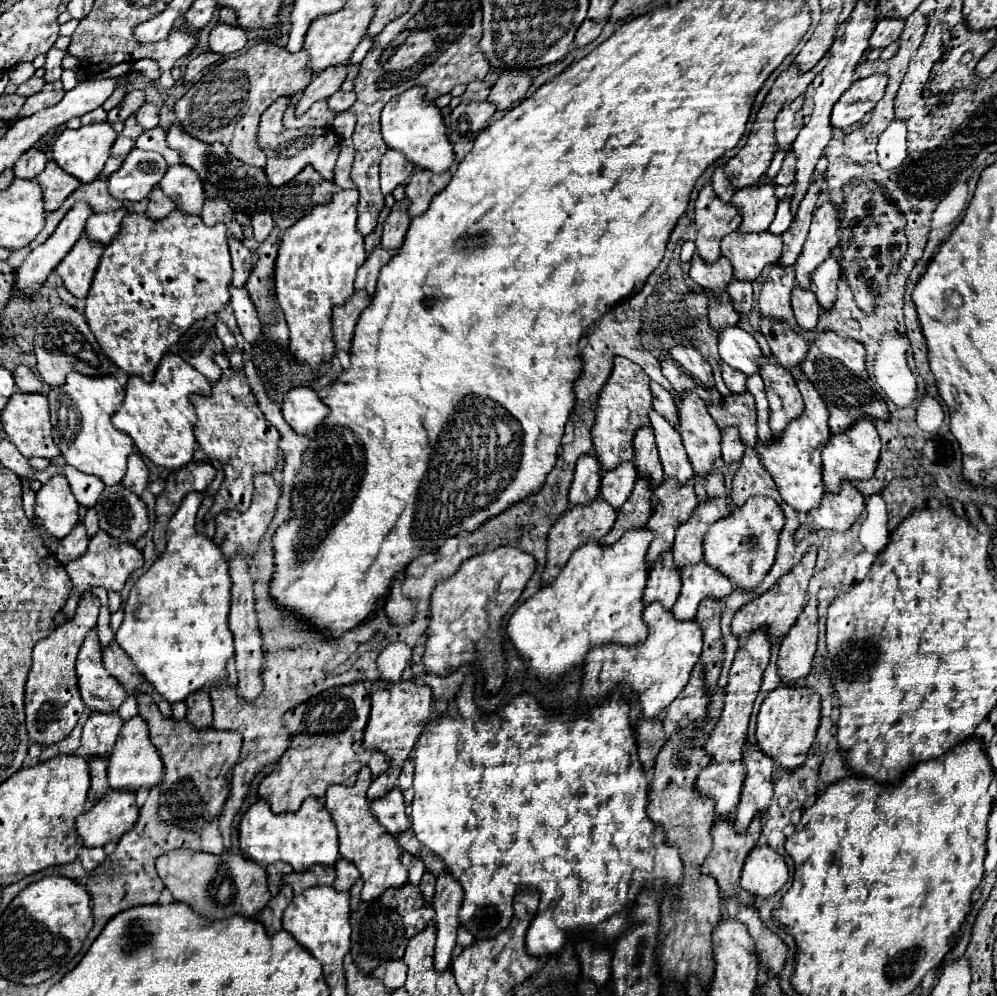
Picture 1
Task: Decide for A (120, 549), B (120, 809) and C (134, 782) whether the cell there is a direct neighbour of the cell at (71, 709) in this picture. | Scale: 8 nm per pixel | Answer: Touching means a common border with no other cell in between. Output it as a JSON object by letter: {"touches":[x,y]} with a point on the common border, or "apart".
{"A":{"touches":[76,608]},"B":"apart","C":"apart"}

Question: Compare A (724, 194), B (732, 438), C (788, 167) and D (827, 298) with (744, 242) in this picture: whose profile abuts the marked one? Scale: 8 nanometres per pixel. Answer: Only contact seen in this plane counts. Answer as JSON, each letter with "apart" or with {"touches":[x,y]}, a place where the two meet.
{"A":"apart","B":"apart","C":"apart","D":"apart"}

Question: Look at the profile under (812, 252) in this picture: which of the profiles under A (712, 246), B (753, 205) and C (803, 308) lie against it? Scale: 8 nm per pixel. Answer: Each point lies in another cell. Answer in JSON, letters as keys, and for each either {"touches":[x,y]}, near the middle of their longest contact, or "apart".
{"A":"apart","B":"apart","C":{"touches":[802,288]}}

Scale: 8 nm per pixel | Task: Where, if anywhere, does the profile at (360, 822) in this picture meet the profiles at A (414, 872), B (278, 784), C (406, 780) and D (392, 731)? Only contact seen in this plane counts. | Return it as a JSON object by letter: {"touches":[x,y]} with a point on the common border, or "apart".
{"A":{"touches":[403,866]},"B":{"touches":[343,784]},"C":"apart","D":{"touches":[366,790]}}

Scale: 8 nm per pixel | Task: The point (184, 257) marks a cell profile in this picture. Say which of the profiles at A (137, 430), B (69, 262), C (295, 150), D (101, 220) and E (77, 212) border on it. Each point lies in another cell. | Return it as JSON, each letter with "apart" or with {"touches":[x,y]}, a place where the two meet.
{"A":{"touches":[154,371]},"B":{"touches":[94,272]},"C":"apart","D":{"touches":[118,229]},"E":"apart"}

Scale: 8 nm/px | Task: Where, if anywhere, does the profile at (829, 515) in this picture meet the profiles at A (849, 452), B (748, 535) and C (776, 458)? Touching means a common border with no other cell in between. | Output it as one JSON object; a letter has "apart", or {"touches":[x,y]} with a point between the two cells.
{"A":{"touches":[839,486]},"B":"apart","C":{"touches":[818,505]}}

